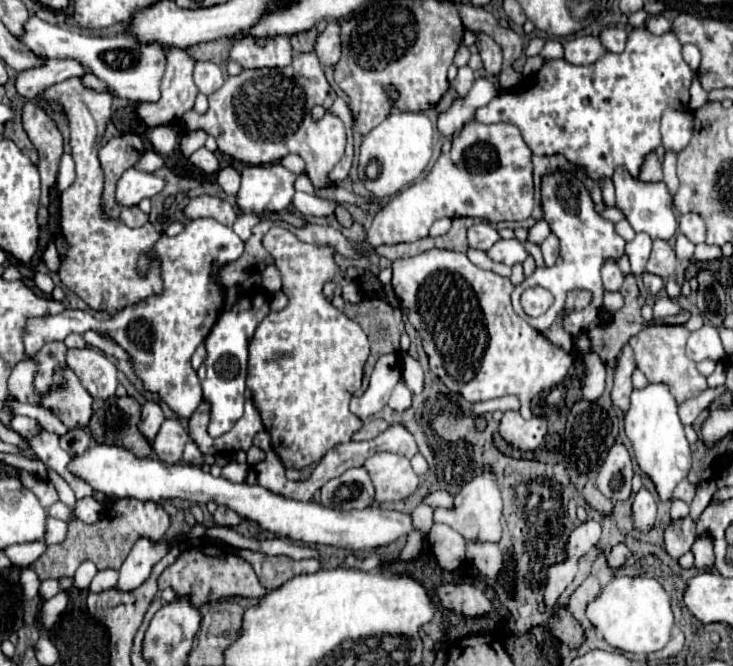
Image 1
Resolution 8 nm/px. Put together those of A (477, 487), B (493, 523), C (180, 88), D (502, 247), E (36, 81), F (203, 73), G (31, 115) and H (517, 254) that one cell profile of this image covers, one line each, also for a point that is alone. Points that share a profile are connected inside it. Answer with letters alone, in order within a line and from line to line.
A B
C
D H
E
F
G

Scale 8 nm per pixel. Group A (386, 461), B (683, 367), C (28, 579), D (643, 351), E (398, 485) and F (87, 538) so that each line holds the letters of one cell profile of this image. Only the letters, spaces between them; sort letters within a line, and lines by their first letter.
A E
B D
C
F

